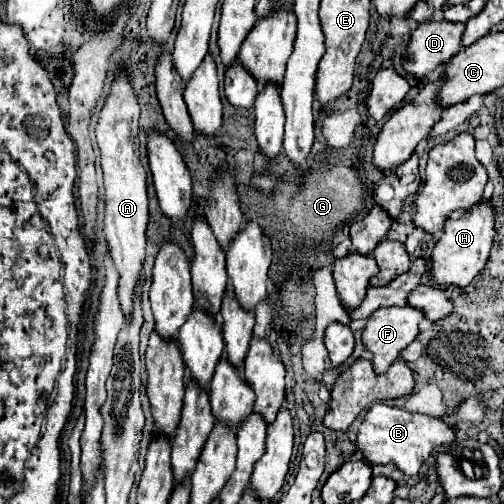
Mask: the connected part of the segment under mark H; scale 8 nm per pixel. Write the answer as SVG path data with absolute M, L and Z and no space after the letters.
M482 201L476 203L472 209L462 211L456 209L454 213L450 213L446 225L444 225L444 235L438 239L434 251L432 251L432 279L438 285L458 285L458 287L466 287L470 285L470 281L484 269L488 257L490 257L490 249L494 243L494 223L496 223L496 209L490 201Z

